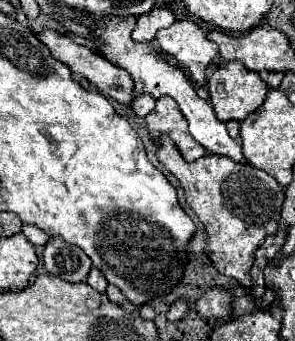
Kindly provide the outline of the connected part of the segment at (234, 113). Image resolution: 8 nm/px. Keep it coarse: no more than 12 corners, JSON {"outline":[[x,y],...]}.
{"outline":[[220,59],[208,95],[220,121],[242,121],[268,93],[258,73]]}

